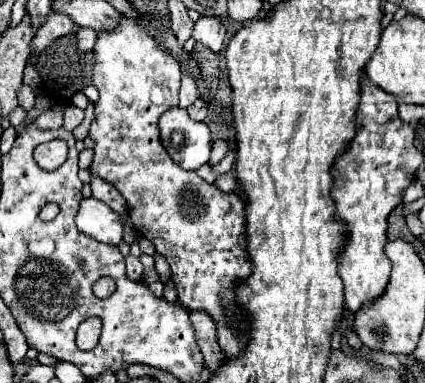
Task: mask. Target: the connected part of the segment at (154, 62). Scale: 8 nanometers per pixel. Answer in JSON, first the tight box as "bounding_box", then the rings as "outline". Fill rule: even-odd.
{"bounding_box":[89,17,253,359],"outline":[[[123,17],[121,27],[115,31],[99,31],[95,45],[95,69],[93,85],[99,89],[99,101],[95,103],[95,113],[91,121],[89,135],[95,139],[95,159],[89,167],[93,177],[111,183],[127,201],[129,217],[135,229],[149,239],[157,253],[171,265],[171,279],[177,291],[177,303],[189,311],[205,311],[211,315],[217,327],[217,341],[223,353],[237,359],[247,345],[247,319],[229,323],[235,315],[237,297],[235,289],[243,283],[253,265],[247,255],[245,233],[245,201],[237,193],[223,193],[217,185],[209,185],[195,171],[185,171],[173,163],[169,153],[159,139],[159,117],[167,109],[177,107],[181,69],[179,63],[163,51],[157,41],[137,23]]]}

